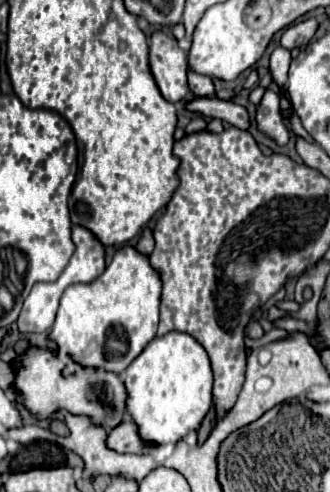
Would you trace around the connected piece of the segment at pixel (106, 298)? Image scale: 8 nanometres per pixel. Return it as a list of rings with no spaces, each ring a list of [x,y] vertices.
[[[122,247],[96,281],[64,291],[48,341],[54,343],[58,357],[74,365],[120,375],[156,337],[160,291],[160,275],[150,267],[148,257],[134,247]]]

